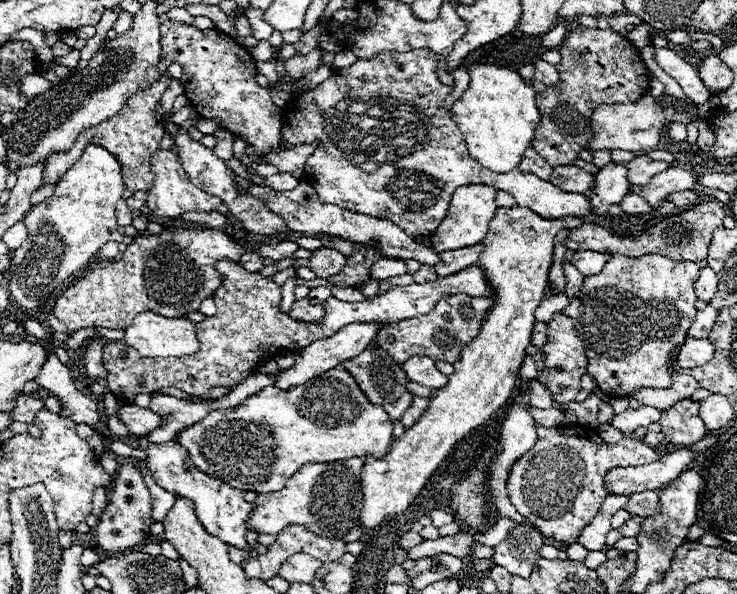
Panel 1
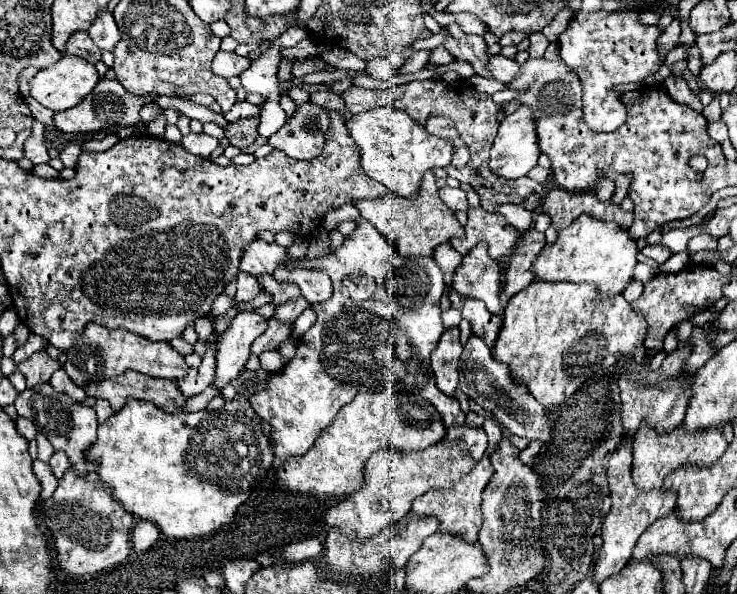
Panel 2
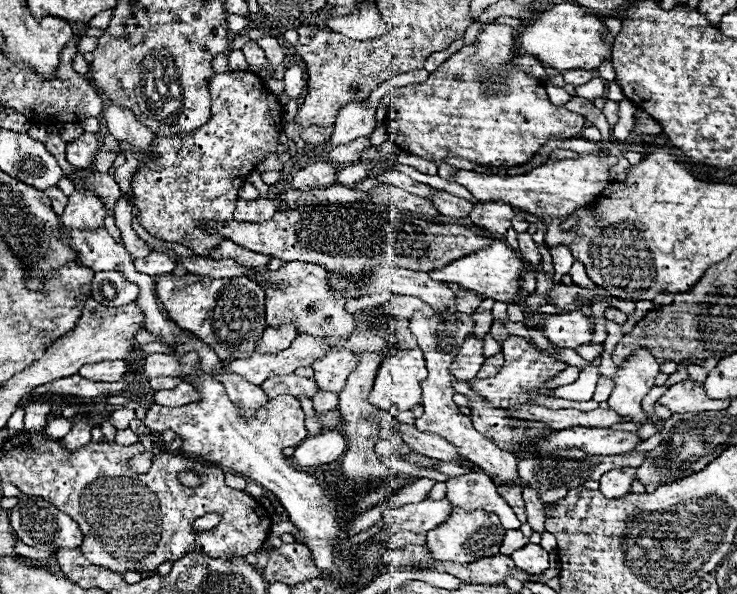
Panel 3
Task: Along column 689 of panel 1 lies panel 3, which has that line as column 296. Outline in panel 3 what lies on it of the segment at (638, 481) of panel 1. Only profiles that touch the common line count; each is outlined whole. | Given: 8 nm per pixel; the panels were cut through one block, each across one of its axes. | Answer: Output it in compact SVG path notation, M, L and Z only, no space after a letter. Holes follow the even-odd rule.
M330 430L312 436L304 440L300 446L296 446L292 462L302 468L316 468L338 460L344 450L346 450L346 438L340 432Z

